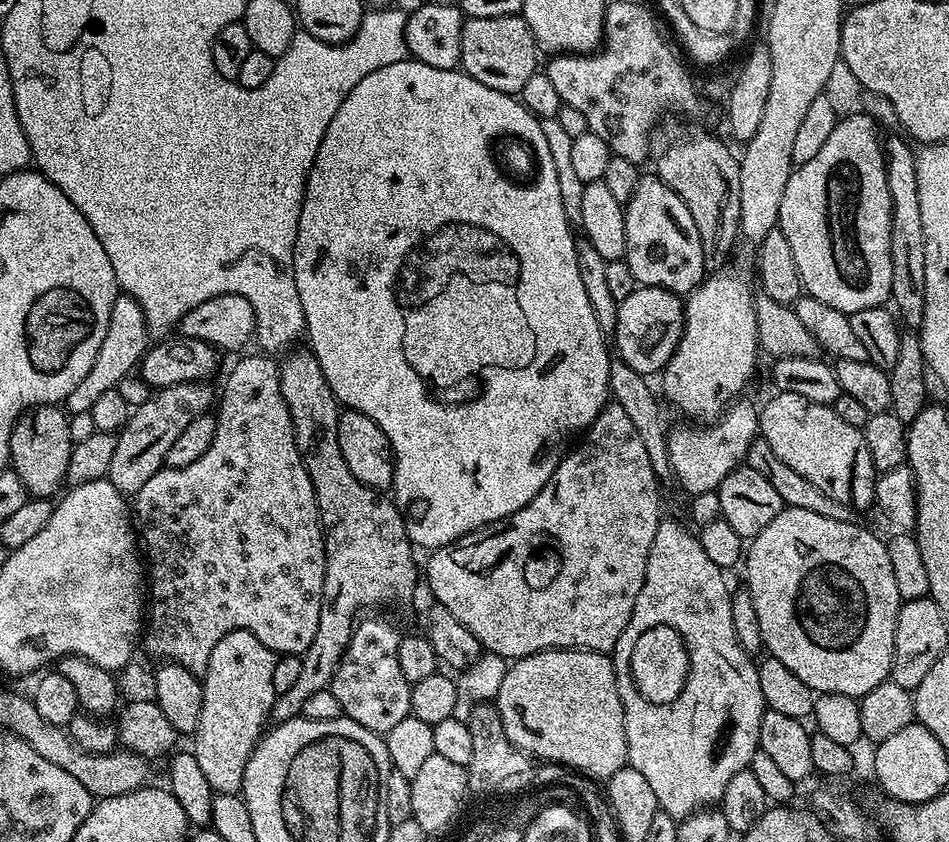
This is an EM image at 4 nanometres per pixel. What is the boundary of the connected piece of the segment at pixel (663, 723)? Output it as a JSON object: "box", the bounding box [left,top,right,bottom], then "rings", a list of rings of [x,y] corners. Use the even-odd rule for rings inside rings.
{"box":[611,518,766,822],"rings":[[[668,518],[661,519],[658,530],[654,534],[654,542],[650,542],[650,554],[646,558],[646,574],[642,582],[642,590],[638,590],[638,598],[634,602],[630,622],[626,622],[626,630],[622,630],[616,647],[611,653],[612,665],[618,682],[618,694],[622,698],[624,711],[628,764],[634,770],[638,770],[638,774],[645,776],[646,783],[654,790],[654,798],[660,804],[660,811],[670,814],[677,822],[709,806],[719,805],[720,799],[724,797],[726,786],[730,783],[730,778],[734,778],[734,774],[745,771],[751,765],[754,754],[760,746],[760,727],[766,711],[762,698],[762,686],[758,686],[757,661],[739,645],[738,638],[734,634],[731,618],[732,592],[727,582],[724,581],[725,569],[714,566],[714,562],[710,562],[706,550],[702,550],[699,535],[687,523],[684,524],[679,524],[676,520],[668,520]]]}

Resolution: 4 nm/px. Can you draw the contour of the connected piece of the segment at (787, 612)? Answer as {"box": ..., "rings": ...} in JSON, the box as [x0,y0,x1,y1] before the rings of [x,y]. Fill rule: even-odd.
{"box":[742,508,901,698],"rings":[[[785,508],[758,533],[751,537],[746,548],[746,559],[742,568],[748,571],[748,583],[746,589],[753,596],[754,610],[758,614],[758,624],[761,626],[761,638],[763,647],[778,662],[782,662],[806,682],[812,691],[817,694],[829,692],[830,694],[846,694],[857,698],[865,696],[874,686],[878,686],[883,680],[889,679],[892,670],[892,659],[894,658],[894,630],[896,619],[900,613],[901,598],[898,594],[898,585],[894,583],[894,570],[890,566],[890,554],[888,545],[882,539],[879,540],[872,532],[867,532],[862,525],[852,520],[835,520],[826,518],[822,514],[814,514],[810,510],[798,510],[797,508]]]}

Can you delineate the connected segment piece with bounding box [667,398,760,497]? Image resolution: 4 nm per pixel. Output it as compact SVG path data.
M740 398L729 404L724 409L724 415L707 426L673 427L667 433L672 475L675 483L680 483L688 491L689 497L715 492L726 474L745 463L750 446L758 438L760 418L757 405L744 399Z

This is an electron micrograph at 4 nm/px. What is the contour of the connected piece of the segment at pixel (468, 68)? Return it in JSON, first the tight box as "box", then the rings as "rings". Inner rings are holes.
{"box":[459,15,538,94],"rings":[[[523,15],[506,18],[467,18],[462,26],[462,46],[460,47],[459,67],[467,76],[482,82],[482,86],[490,86],[490,90],[519,94],[522,86],[530,79],[530,74],[538,70],[536,64],[538,49],[536,39]]]}

